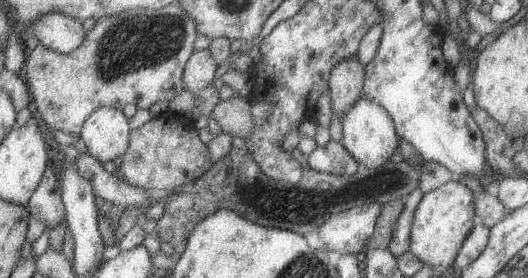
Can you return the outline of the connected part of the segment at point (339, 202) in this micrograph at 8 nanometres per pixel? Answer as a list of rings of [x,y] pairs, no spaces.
[[[239,136],[231,137],[229,152],[214,162],[203,176],[171,191],[165,197],[163,214],[155,221],[155,232],[159,241],[167,242],[176,257],[185,250],[185,245],[193,226],[215,210],[232,210],[249,222],[294,232],[305,236],[316,232],[327,218],[343,210],[359,205],[378,204],[381,207],[391,200],[404,200],[419,187],[420,166],[405,161],[394,163],[385,161],[379,168],[370,169],[358,165],[355,174],[335,176],[320,173],[309,168],[305,155],[296,147],[290,155],[301,166],[301,180],[297,184],[282,183],[266,177],[249,154],[247,143]]]

